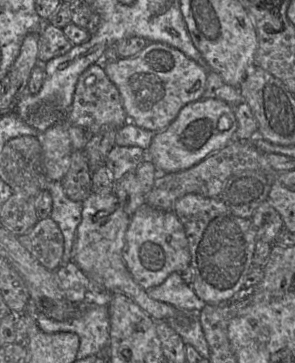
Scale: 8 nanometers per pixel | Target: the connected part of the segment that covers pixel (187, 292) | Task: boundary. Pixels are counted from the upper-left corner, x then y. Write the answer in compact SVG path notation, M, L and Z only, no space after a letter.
M172 272L162 284L148 289L147 294L155 300L176 307L186 315L199 314L206 305L178 272Z

